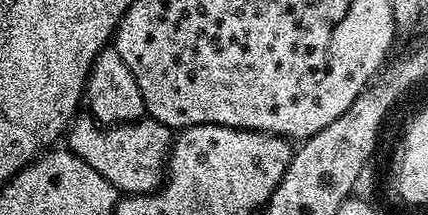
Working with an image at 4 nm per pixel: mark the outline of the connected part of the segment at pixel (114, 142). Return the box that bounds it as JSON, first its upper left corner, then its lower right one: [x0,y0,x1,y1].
[68,112,171,194]

